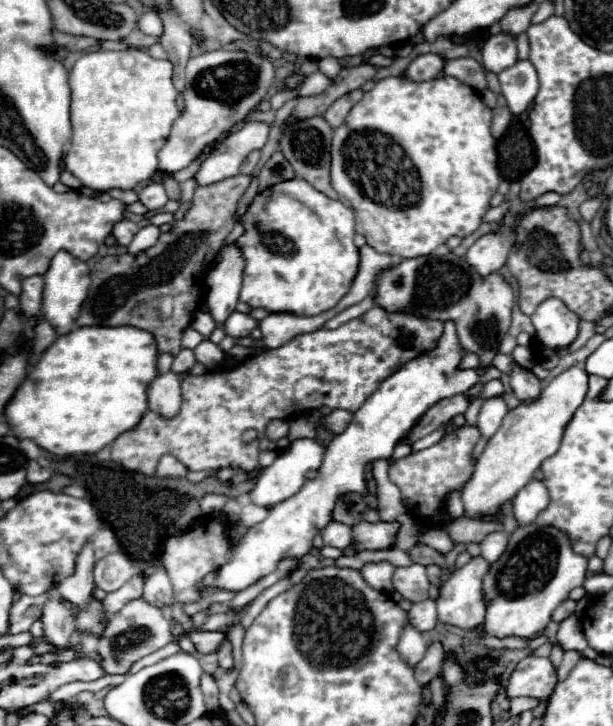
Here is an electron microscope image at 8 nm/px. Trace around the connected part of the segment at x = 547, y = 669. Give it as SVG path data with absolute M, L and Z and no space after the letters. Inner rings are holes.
M526 656L514 668L506 684L506 696L508 700L518 696L534 696L538 700L544 700L546 696L552 694L556 682L558 682L556 672L548 658Z

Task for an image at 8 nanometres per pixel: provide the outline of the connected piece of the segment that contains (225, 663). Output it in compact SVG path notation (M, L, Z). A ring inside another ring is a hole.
M226 642L226 644L218 650L218 664L220 664L224 670L230 670L230 668L232 668L232 646L230 646L230 642Z

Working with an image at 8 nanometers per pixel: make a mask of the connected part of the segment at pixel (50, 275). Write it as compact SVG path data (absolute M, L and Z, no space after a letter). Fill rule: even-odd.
M60 250L52 262L50 262L50 268L48 272L44 274L44 304L42 304L42 312L46 316L46 320L54 326L54 330L58 334L66 334L72 326L74 326L74 320L80 312L80 306L88 294L88 288L90 288L90 268L84 260L76 260L76 256L72 256L70 252L64 252Z

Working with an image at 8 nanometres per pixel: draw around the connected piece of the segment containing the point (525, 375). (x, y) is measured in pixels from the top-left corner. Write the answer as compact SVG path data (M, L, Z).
M518 364L514 366L514 372L510 374L510 386L512 386L512 390L520 402L538 400L540 392L542 392L540 380L532 372L528 372L526 368L522 368Z

